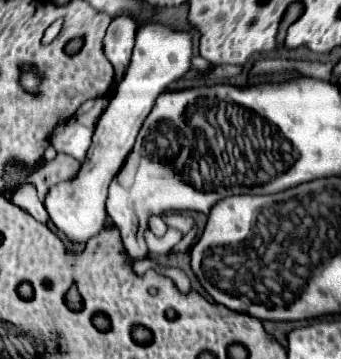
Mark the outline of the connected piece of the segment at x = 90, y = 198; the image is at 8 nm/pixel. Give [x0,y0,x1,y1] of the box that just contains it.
[45,23,193,243]

